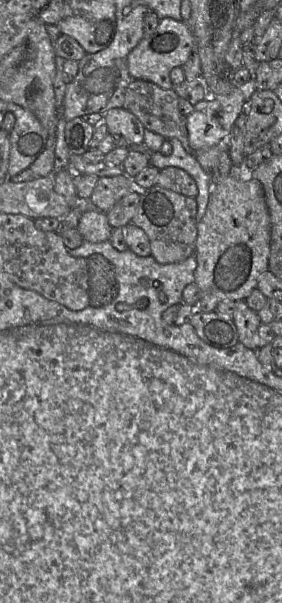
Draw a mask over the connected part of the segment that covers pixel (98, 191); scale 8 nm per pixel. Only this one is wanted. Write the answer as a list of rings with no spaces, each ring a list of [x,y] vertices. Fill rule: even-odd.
[[[126,174],[101,177],[92,192],[90,202],[95,209],[107,213],[120,199],[135,189],[134,179]]]

